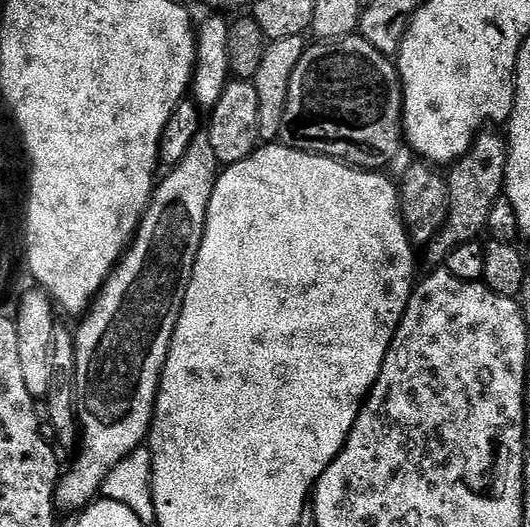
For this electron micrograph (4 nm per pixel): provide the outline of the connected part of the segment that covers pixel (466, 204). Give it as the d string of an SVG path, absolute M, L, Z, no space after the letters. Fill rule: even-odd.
M482 132L465 154L447 174L449 188L449 216L445 226L437 237L428 243L429 258L433 264L441 264L448 259L449 254L459 244L480 239L483 231L489 225L491 208L503 197L505 188L505 169L509 159L509 148L504 137L497 134Z

